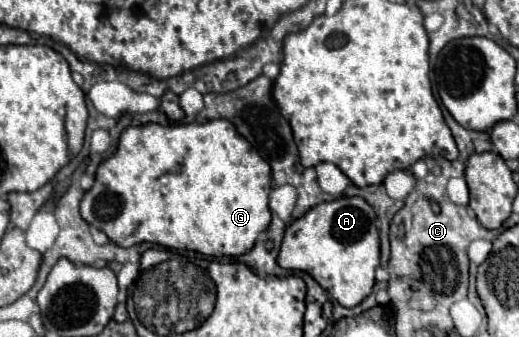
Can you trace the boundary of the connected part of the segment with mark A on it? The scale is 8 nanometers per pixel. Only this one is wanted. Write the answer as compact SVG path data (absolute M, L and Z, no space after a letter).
M340 197L328 203L320 203L318 207L312 207L306 215L298 217L286 227L276 261L284 269L310 273L316 279L316 283L330 295L330 299L338 301L342 307L354 307L372 293L374 271L380 265L380 239L374 223L376 213L362 197Z

